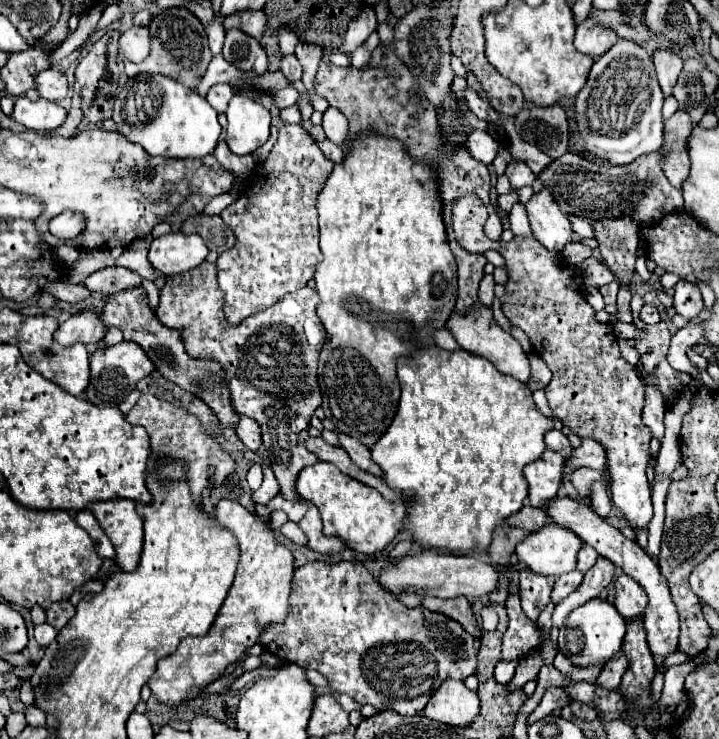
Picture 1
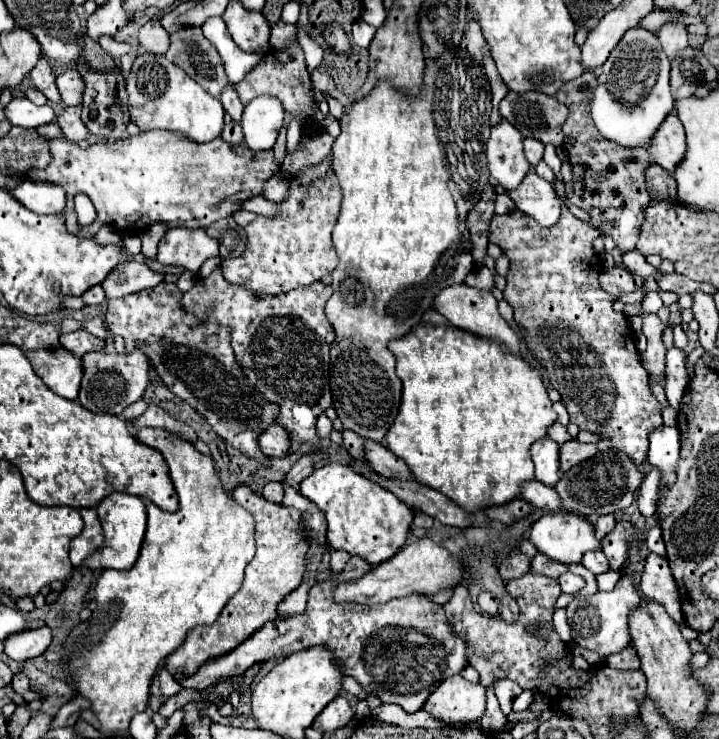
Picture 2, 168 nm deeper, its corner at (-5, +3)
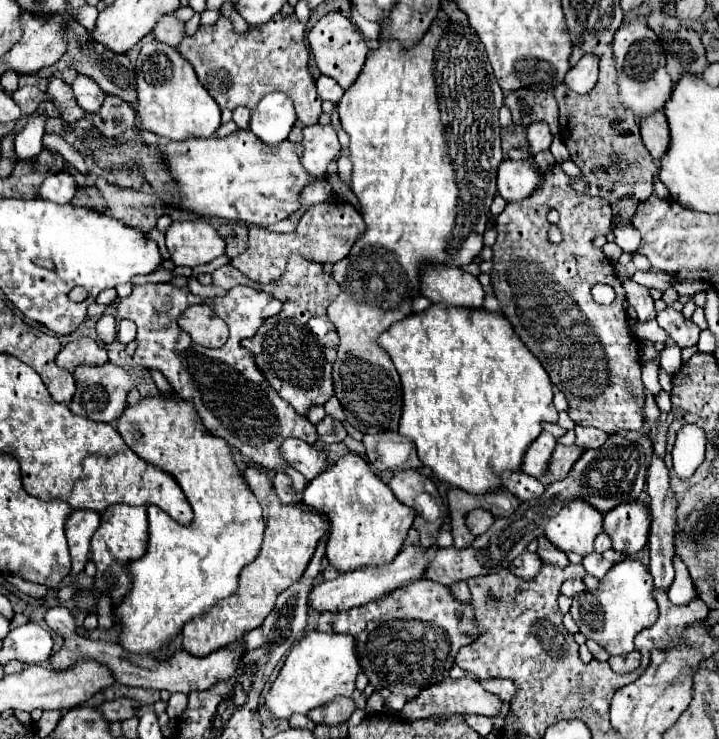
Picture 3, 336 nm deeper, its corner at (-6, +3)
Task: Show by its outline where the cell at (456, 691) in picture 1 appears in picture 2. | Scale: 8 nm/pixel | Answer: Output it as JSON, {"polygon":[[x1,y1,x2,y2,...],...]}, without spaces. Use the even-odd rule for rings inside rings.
{"polygon":[[452,675,440,683,440,687,428,697,424,709,444,723,474,723,480,721,484,709,486,709,486,689,480,683,470,683,462,675]]}

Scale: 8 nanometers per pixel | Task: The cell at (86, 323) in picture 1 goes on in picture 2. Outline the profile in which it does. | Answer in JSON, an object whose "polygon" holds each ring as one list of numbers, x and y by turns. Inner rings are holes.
{"polygon":[[76,329,72,333,64,333,60,335,60,343,66,347,66,349,72,349,72,353,76,357,82,357,90,351,100,351,104,349,104,341,98,339,96,335,90,335,86,329]]}

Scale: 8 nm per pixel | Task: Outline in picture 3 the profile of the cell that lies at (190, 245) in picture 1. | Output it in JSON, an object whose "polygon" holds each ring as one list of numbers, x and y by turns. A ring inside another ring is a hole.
{"polygon":[[173,221,167,229,169,259,175,265,195,267,225,253,225,241,207,221]]}

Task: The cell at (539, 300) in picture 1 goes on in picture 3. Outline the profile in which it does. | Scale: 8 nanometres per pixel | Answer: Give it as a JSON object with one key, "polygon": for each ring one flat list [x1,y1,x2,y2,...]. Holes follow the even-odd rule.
{"polygon":[[555,163,549,171,545,171,545,175,541,173,539,191,535,191,525,201,507,203,505,211,495,219,499,235,493,245,491,283,495,289,495,297,501,303,503,315,511,321,511,325,515,327,521,341,529,347,529,351,541,361,543,369,551,377,551,383,565,393,569,401,569,417,575,421,575,425,597,427,605,433,615,433,617,429,641,431,643,427,641,407,645,395,641,383,637,343,627,327,623,309,625,291,615,275,613,263,605,257,601,249,597,249,591,243,597,235,609,233,613,229,611,219,613,219,611,205,601,197,577,195,571,189,571,177,561,169,559,163],[551,209,557,209,561,215,559,227,565,239,559,245,553,245,547,239,547,231,551,227,551,223,547,221,547,213],[595,283,609,283,615,289,617,299,611,305,595,303,591,297,591,287],[627,379,633,385,635,395,627,391,625,387]]}

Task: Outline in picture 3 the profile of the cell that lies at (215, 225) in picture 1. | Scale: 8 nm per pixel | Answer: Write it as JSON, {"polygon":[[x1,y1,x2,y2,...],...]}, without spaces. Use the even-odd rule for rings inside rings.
{"polygon":[[227,223,217,227,221,237,227,241,227,255,233,259,247,249,247,227,241,223]]}

